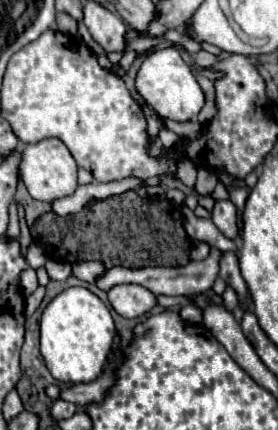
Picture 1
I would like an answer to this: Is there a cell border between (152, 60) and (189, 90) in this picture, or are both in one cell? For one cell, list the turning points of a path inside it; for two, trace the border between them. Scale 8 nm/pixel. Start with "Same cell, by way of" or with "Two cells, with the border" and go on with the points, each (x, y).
Same cell, by way of (183, 94)

